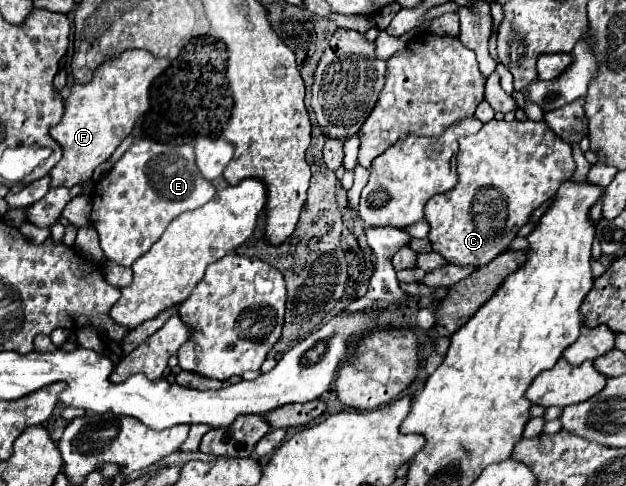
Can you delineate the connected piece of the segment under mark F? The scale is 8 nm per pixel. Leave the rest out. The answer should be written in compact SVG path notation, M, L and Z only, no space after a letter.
M129 50L121 58L113 58L113 62L101 66L93 76L93 82L75 84L71 88L61 122L49 130L55 142L63 148L63 158L49 172L51 188L73 188L91 178L93 170L131 134L137 118L149 110L151 84L167 70L167 66L167 58L153 58L147 50Z

